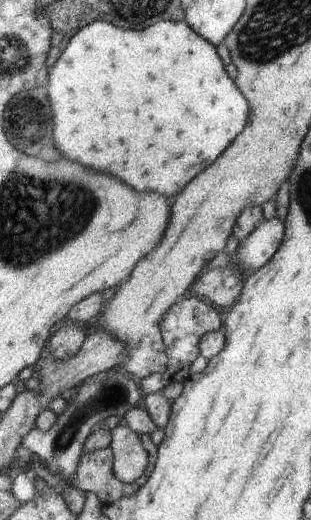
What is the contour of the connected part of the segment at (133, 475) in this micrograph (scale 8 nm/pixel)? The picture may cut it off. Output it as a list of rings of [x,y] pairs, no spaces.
[[[119,425],[110,430],[110,449],[114,457],[114,475],[122,483],[132,484],[145,477],[148,455],[140,436],[126,425]]]

